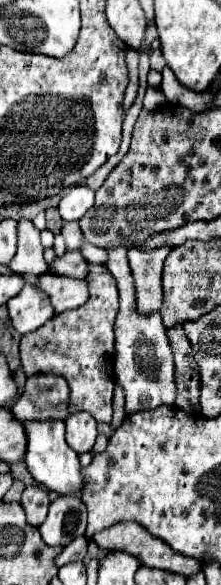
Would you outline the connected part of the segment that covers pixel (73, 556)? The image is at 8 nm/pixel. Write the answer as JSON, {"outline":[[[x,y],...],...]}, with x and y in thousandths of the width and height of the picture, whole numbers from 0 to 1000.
{"outline":[[[376,915],[376,918],[348,918],[339,925],[321,925],[321,928],[276,942],[276,949],[249,956],[258,966],[276,969],[276,966],[321,962],[321,959],[376,959],[385,949],[394,949],[394,928],[403,928],[403,925],[385,921],[385,915]]]}

